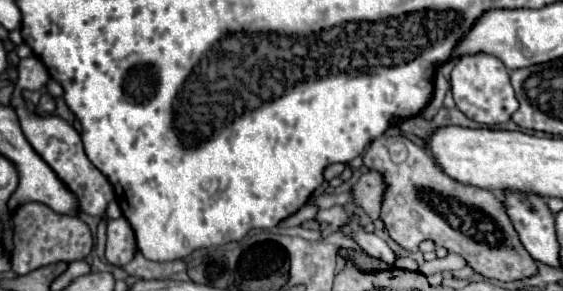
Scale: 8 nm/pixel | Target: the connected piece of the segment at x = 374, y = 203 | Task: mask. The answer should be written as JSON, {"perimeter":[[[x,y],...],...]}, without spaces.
{"perimeter":[[[365,171],[359,183],[353,185],[353,195],[355,195],[353,201],[365,209],[365,213],[375,221],[377,229],[383,229],[379,221],[383,193],[385,193],[385,181],[379,171]]]}

